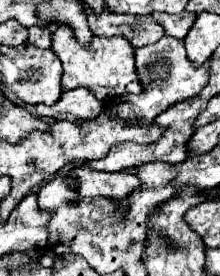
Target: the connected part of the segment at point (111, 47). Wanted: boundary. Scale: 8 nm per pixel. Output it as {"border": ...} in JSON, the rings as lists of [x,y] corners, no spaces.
{"border":[[[58,26],[52,34],[52,52],[60,58],[60,62],[64,66],[64,76],[62,76],[64,90],[82,86],[82,88],[88,88],[90,92],[94,92],[94,96],[102,102],[108,98],[114,98],[114,96],[142,92],[142,84],[138,80],[136,66],[134,66],[134,48],[122,36],[112,36],[112,38],[96,36],[94,44],[88,50],[84,50],[76,42],[76,38],[74,38],[72,30],[68,30],[68,26]]]}

